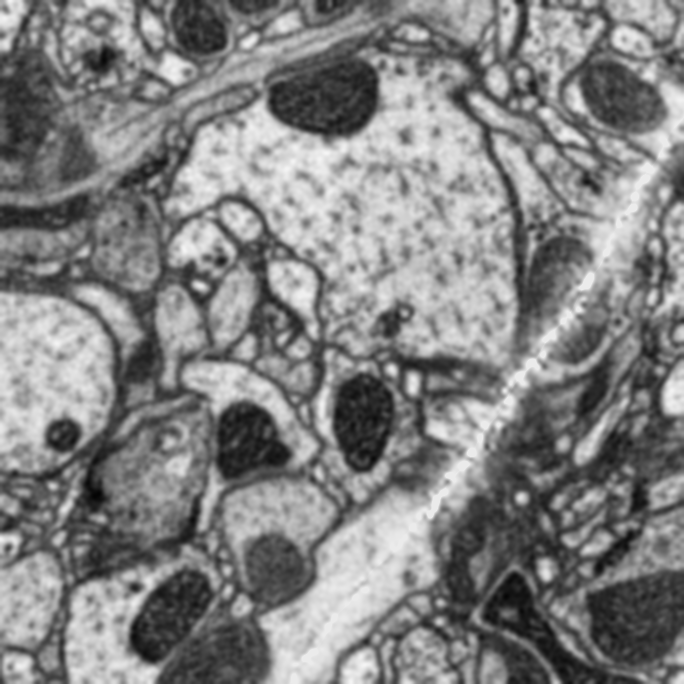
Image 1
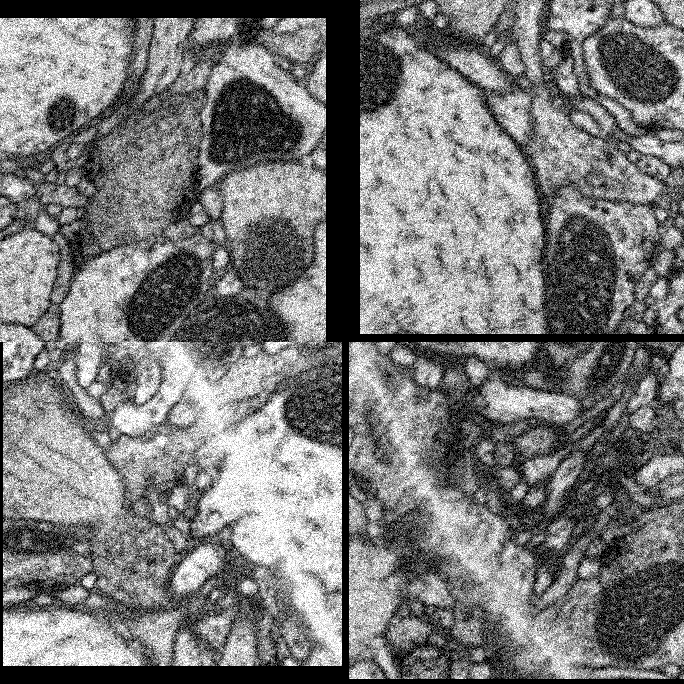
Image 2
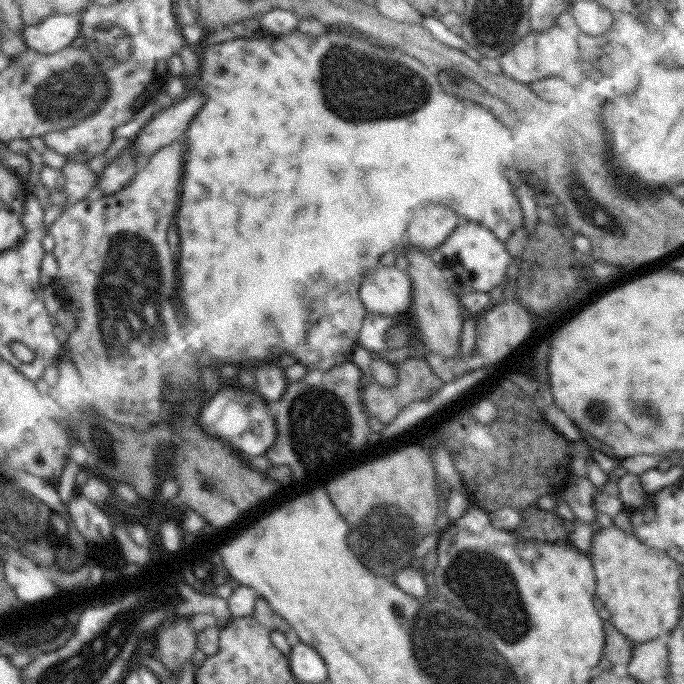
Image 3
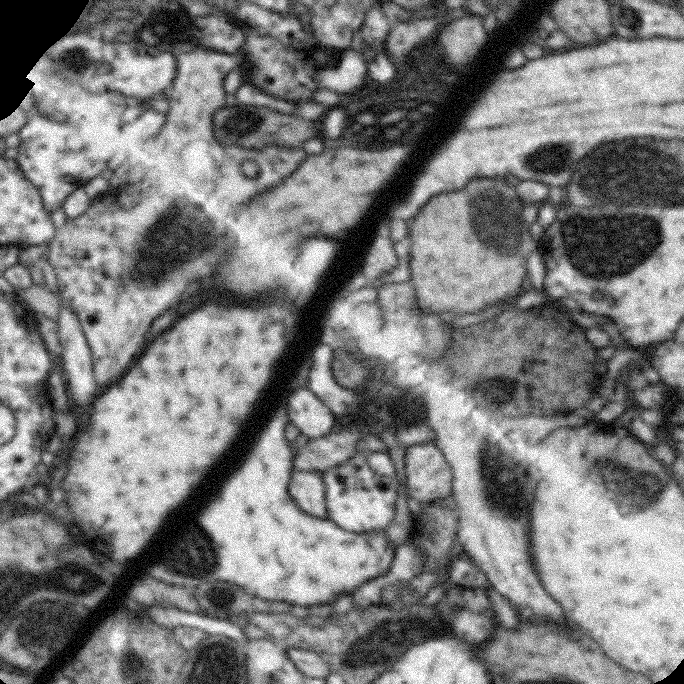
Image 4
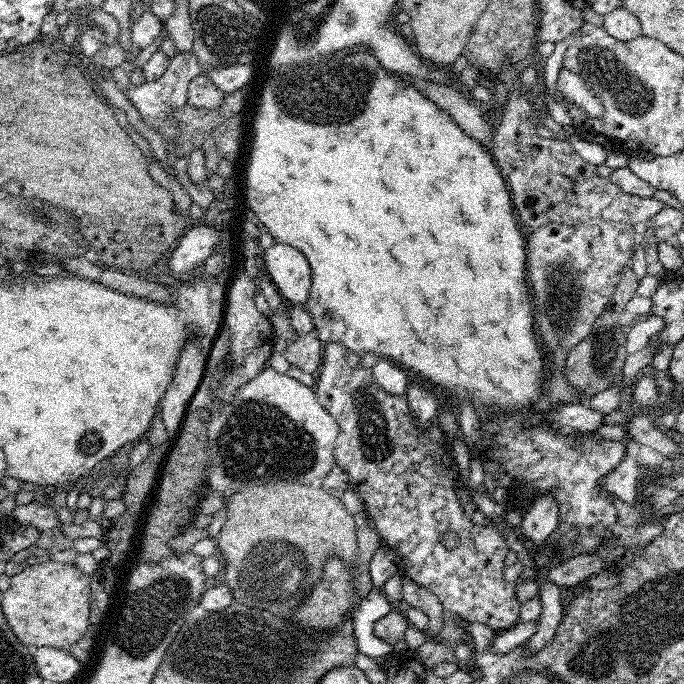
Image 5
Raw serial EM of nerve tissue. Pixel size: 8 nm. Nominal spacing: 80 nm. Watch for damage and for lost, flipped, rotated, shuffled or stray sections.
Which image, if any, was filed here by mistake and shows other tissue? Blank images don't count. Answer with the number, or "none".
none

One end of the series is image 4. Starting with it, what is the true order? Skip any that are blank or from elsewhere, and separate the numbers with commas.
4, 3, 1, 2, 5

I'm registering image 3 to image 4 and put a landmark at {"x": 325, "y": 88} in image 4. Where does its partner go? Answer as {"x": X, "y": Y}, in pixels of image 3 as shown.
{"x": 145, "y": 549}

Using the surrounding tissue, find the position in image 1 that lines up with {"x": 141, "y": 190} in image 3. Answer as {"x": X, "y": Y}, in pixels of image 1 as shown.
{"x": 550, "y": 196}

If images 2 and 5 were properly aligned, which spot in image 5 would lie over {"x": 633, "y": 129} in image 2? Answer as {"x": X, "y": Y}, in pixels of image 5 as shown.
{"x": 615, "y": 144}

